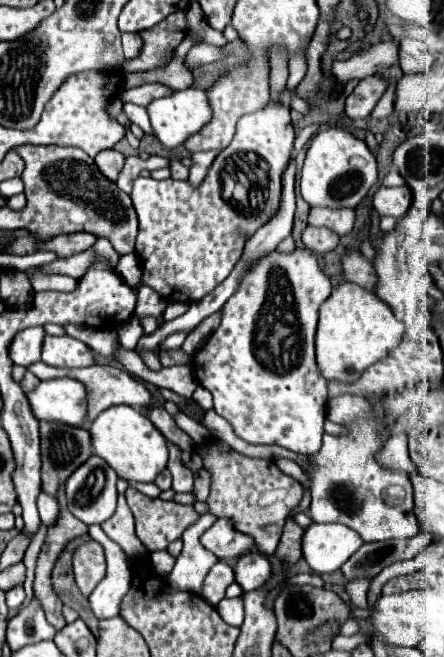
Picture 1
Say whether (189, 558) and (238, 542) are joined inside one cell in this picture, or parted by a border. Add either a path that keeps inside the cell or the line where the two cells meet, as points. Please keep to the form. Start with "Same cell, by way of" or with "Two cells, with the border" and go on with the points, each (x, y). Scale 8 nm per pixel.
Two cells, with the border (217, 519), (200, 537), (200, 543), (204, 549), (213, 553), (219, 560)

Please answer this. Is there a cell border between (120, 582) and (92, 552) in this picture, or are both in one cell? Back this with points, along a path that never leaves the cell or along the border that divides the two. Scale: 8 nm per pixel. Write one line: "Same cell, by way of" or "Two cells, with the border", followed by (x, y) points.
Two cells, with the border (88, 598), (90, 598), (92, 591), (94, 591), (107, 573), (104, 548), (98, 541), (89, 538)

